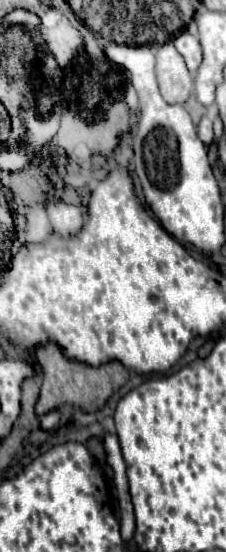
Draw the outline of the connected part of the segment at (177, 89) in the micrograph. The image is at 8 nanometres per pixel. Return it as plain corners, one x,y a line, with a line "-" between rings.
173,43
157,45
157,81
161,95
171,105
183,105
193,89
193,75
187,71
183,57
177,53

